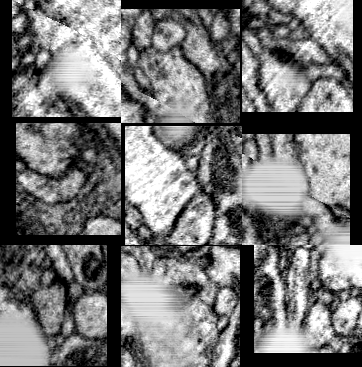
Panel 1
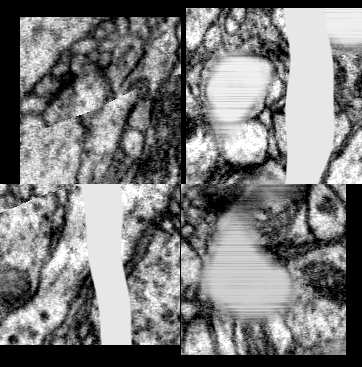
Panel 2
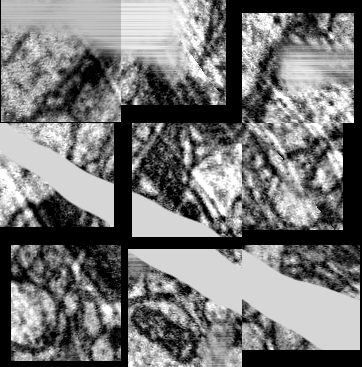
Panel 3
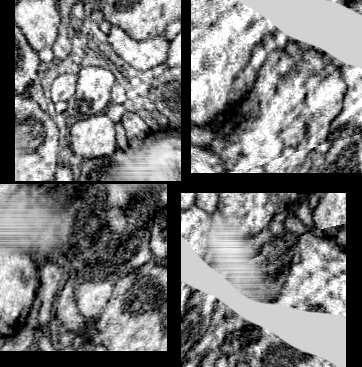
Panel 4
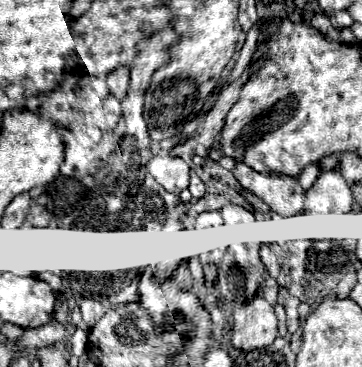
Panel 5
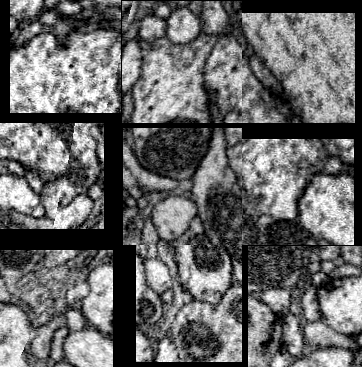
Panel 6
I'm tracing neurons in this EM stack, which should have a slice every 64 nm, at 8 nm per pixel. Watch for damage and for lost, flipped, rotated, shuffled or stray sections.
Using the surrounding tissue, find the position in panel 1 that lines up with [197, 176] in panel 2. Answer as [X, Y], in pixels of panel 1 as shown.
[155, 349]

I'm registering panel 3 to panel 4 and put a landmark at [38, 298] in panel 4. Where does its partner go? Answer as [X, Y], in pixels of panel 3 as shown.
[63, 318]

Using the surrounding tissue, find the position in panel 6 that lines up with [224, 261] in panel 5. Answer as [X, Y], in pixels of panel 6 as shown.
[153, 292]

